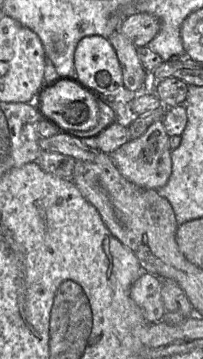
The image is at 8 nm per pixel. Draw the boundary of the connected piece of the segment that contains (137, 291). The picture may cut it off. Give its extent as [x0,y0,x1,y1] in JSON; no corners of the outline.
[130,271,167,321]

